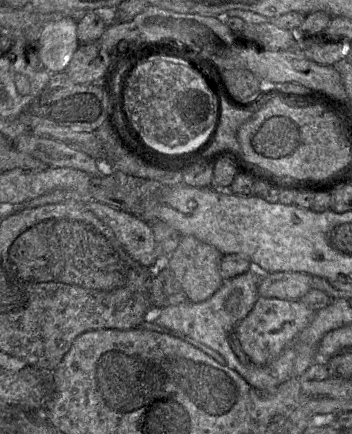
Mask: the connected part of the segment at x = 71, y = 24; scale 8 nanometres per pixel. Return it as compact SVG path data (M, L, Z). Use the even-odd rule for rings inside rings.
M62 16L44 23L39 28L37 43L38 58L44 69L51 74L64 72L80 45L76 20Z

